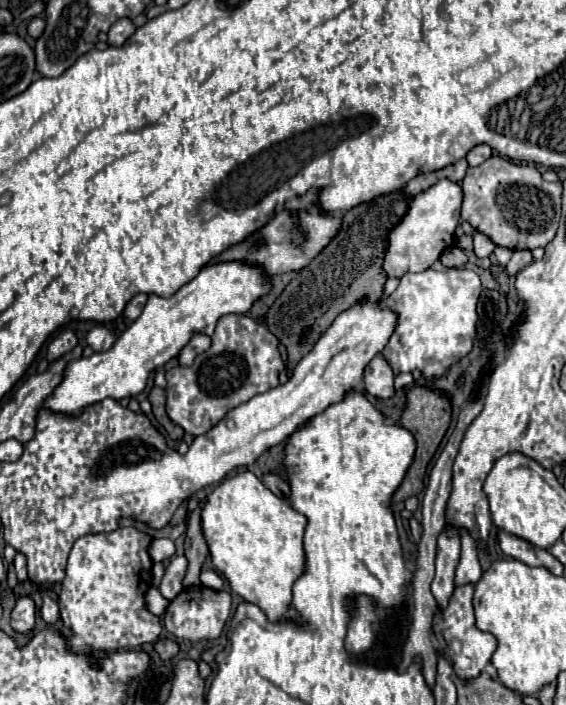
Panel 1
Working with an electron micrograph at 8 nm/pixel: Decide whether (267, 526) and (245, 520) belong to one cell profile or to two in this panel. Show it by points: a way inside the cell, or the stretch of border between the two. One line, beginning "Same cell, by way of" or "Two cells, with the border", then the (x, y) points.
Same cell, by way of (256, 524)

